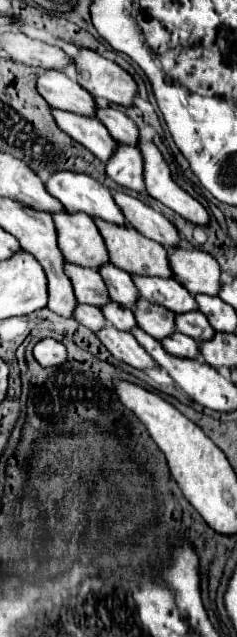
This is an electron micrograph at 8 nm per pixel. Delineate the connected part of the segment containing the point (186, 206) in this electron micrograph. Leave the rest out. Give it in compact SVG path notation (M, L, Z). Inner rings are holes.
M139 137L137 149L141 149L143 163L145 163L145 173L143 175L145 175L147 193L153 199L167 205L169 209L173 209L175 213L179 213L181 217L185 217L185 219L189 219L197 225L205 225L209 221L207 211L203 209L203 205L199 201L195 201L189 193L185 193L171 179L169 167L163 161L163 155L159 153L159 149L145 137Z

